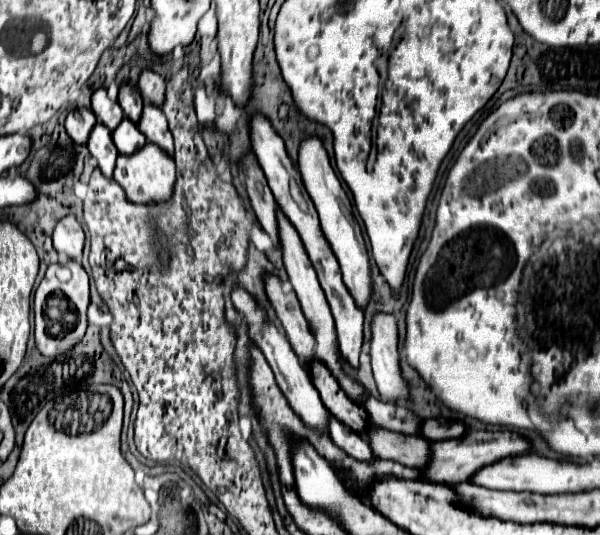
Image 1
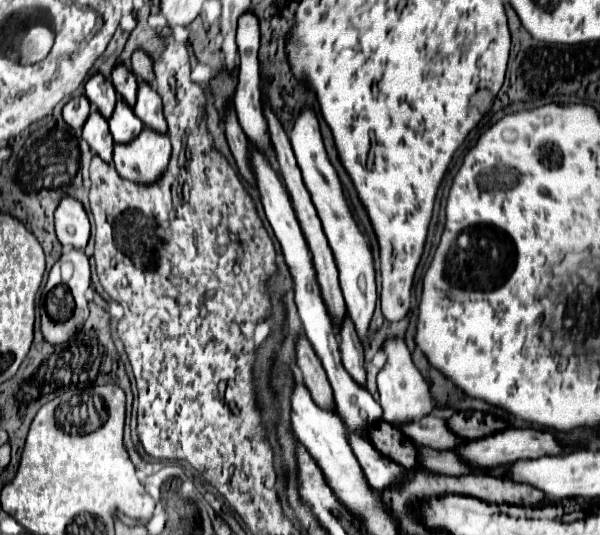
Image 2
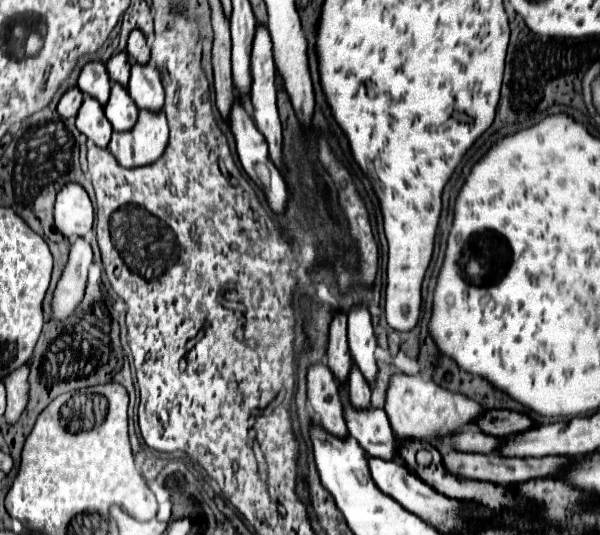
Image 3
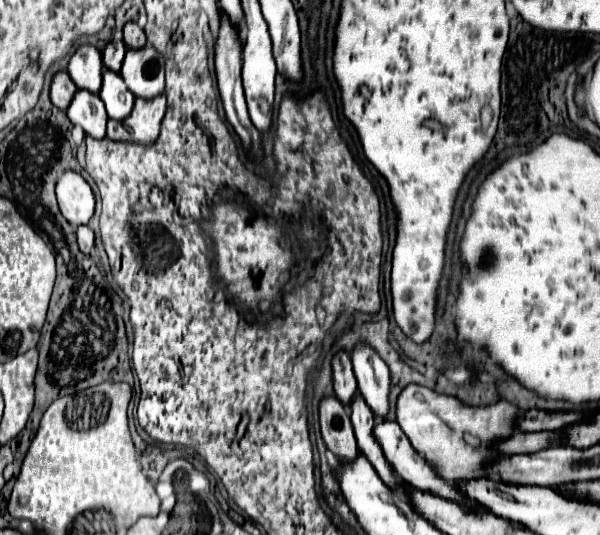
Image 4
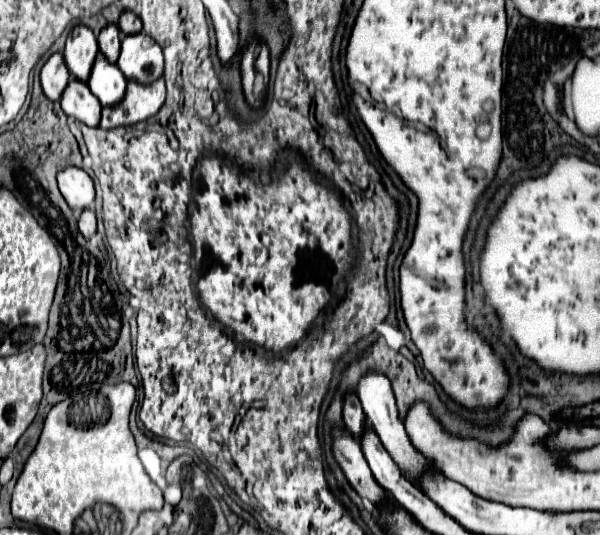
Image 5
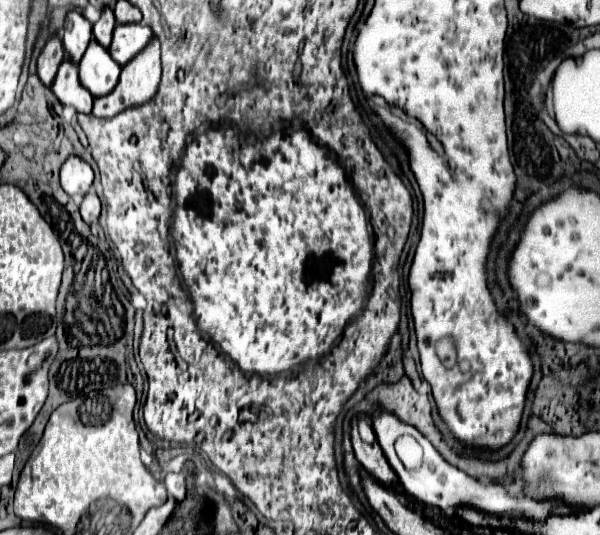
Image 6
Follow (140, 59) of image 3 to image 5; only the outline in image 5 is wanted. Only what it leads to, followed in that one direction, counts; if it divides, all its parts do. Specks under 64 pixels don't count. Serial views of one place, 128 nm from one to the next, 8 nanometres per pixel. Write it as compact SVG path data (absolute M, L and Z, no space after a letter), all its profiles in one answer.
M124 12L124 14L120 16L118 28L122 30L124 36L132 36L132 34L136 34L136 32L142 32L142 20L140 20L136 14L132 14L132 12Z

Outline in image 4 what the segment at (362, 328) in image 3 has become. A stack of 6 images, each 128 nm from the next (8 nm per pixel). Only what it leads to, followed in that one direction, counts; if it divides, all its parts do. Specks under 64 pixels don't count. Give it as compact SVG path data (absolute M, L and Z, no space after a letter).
M356 344L352 350L354 374L358 380L358 392L372 408L372 412L382 418L388 414L388 390L390 390L390 372L384 360L372 352L366 344Z

